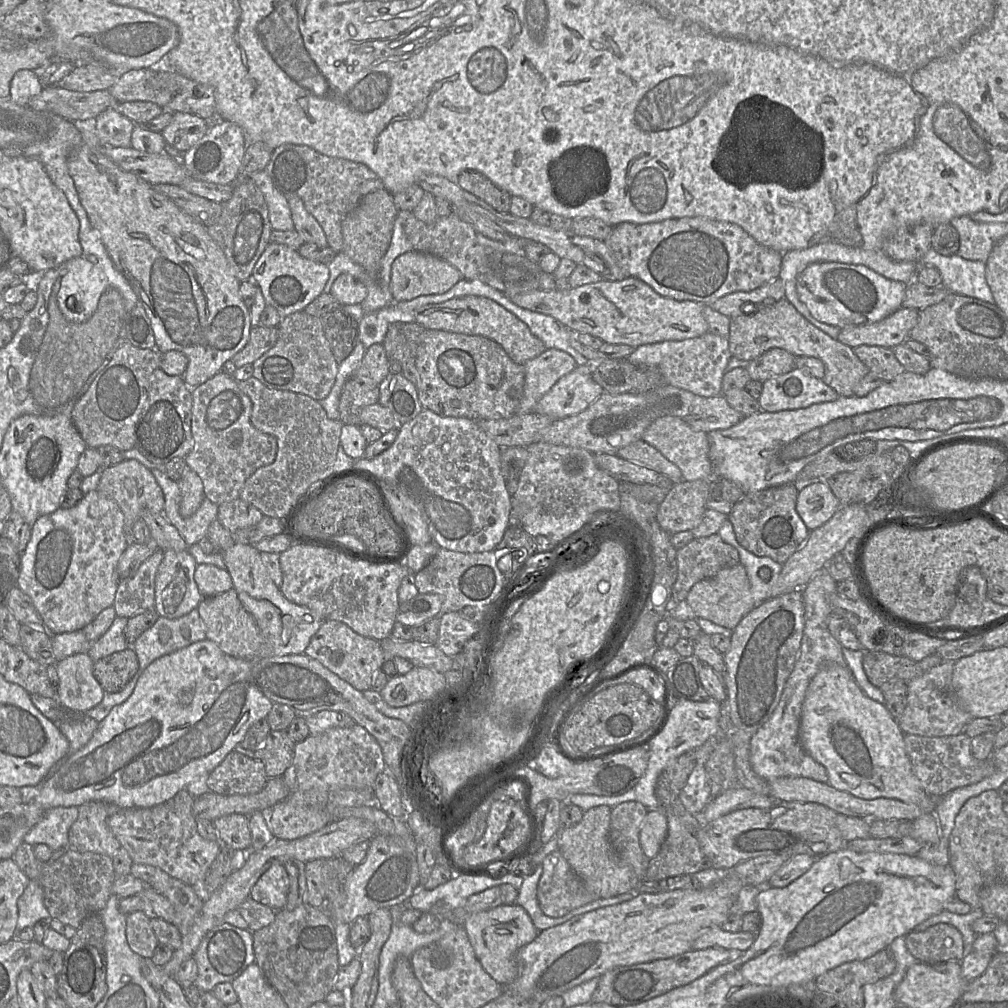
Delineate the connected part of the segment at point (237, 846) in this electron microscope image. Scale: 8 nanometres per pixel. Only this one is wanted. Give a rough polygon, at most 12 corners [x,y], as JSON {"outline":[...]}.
{"outline":[[232,813],[212,821],[222,845],[250,851],[248,816]]}

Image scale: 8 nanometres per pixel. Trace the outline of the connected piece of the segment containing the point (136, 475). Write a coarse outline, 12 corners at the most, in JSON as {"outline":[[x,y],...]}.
{"outline":[[134,459],[101,469],[97,490],[117,503],[124,533],[149,509],[163,513],[152,472]]}

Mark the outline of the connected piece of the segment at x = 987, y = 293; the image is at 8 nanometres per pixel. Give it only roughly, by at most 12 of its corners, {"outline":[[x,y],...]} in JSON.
{"outline":[[929,249],[950,293],[995,304],[984,262]]}

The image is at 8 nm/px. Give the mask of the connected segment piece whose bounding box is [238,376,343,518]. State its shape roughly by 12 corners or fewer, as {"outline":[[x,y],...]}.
{"outline":[[238,382],[275,461],[239,498],[281,518],[334,471],[343,424],[305,394]]}

